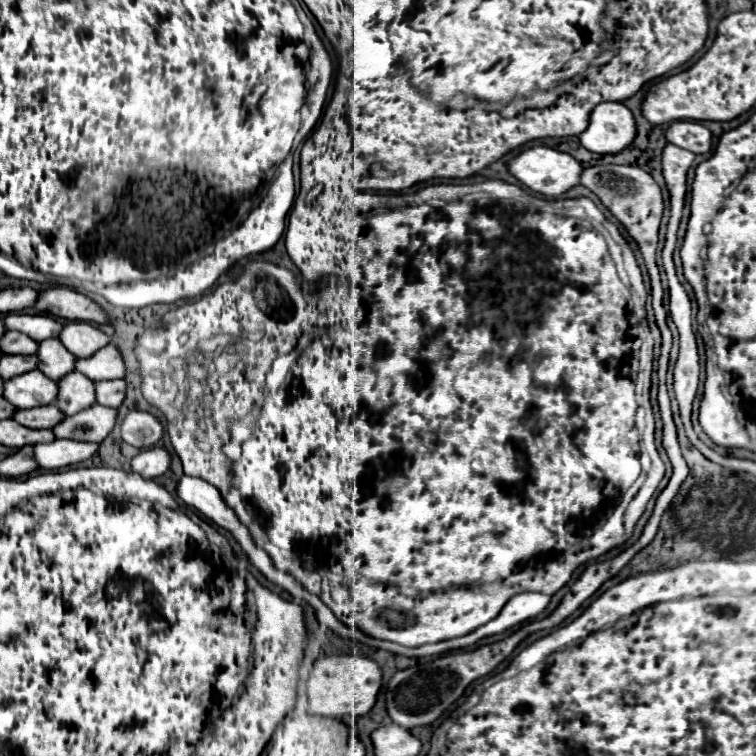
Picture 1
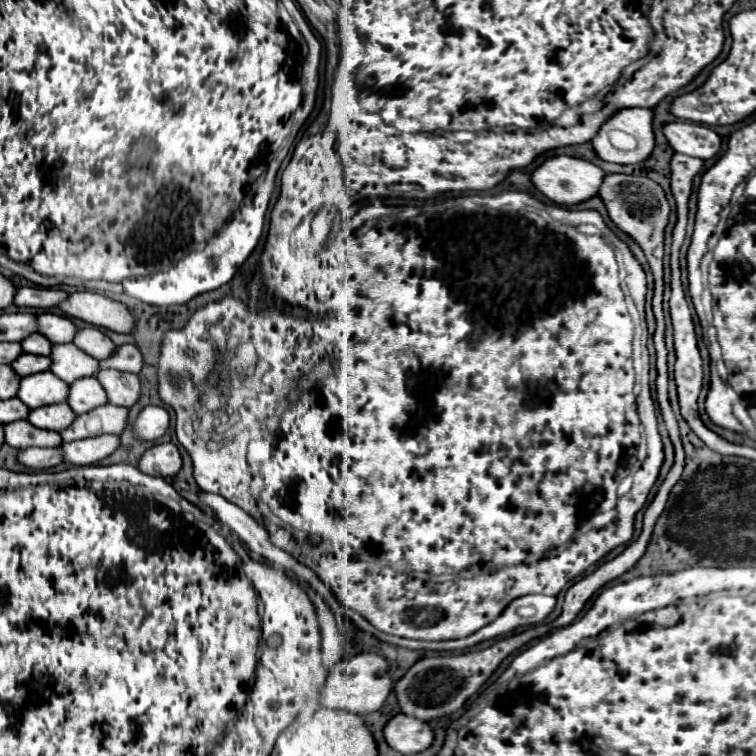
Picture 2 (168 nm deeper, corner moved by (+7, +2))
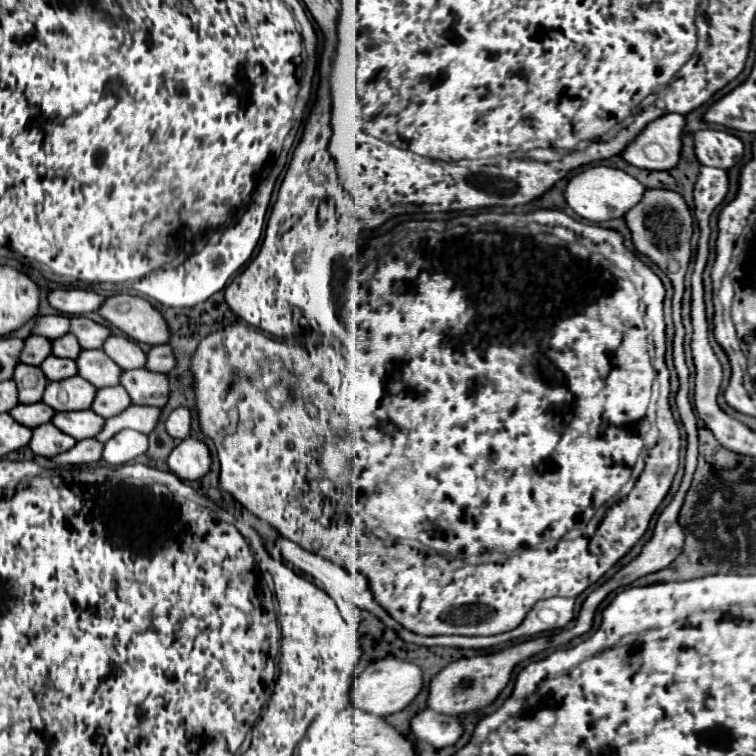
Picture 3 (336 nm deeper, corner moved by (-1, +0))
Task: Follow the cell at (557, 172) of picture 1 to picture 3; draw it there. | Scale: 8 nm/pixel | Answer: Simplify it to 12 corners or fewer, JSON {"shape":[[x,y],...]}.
{"shape":[[585,166],[565,190],[591,222],[625,218],[645,186],[623,170]]}

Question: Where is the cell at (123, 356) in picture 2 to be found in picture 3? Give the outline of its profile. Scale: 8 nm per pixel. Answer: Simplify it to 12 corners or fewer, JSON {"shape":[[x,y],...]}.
{"shape":[[169,344],[153,346],[147,370],[169,372],[175,366]]}

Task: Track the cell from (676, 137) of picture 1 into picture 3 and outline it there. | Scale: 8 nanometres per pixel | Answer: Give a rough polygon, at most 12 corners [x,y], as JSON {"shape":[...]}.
{"shape":[[723,130],[695,132],[703,166],[731,170],[743,142]]}

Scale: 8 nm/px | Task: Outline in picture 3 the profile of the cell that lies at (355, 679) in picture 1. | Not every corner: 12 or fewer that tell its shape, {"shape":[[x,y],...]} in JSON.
{"shape":[[383,658],[357,672],[351,702],[389,716],[423,688],[419,666]]}

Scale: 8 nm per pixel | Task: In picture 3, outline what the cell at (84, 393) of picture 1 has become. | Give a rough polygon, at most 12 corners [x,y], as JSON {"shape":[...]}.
{"shape":[[123,386],[97,390],[91,410],[103,418],[129,406]]}

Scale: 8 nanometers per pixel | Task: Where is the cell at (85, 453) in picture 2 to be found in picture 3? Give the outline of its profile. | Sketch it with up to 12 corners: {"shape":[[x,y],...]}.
{"shape":[[121,430],[105,442],[103,460],[121,466],[145,454],[147,434]]}

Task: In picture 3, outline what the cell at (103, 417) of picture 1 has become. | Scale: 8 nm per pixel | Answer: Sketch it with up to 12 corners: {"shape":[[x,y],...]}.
{"shape":[[133,404],[107,418],[97,436],[107,442],[123,428],[149,434],[161,408]]}

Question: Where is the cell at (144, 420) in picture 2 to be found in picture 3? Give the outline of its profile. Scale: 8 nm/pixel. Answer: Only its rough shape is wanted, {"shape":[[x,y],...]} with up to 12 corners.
{"shape":[[185,406],[173,410],[165,420],[173,438],[191,434],[193,414]]}

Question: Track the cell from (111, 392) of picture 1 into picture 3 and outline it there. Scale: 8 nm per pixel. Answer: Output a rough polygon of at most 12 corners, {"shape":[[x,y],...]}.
{"shape":[[125,370],[121,386],[133,404],[163,408],[169,376]]}

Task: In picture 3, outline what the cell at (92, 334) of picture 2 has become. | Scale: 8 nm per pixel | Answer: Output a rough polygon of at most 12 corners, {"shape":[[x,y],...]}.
{"shape":[[111,336],[103,350],[123,370],[145,368],[145,352],[127,336]]}

